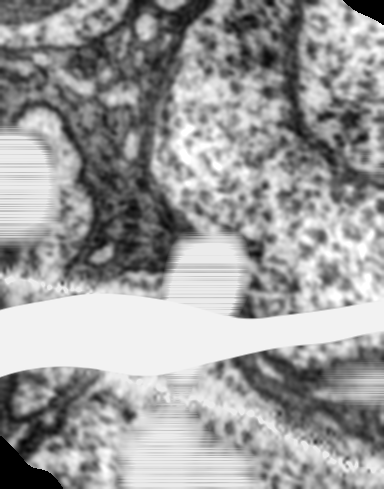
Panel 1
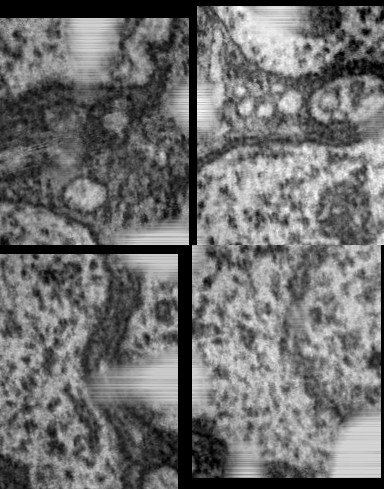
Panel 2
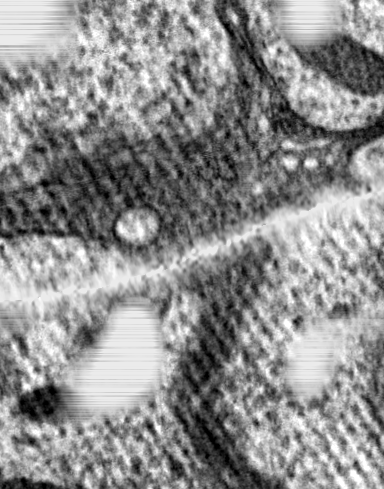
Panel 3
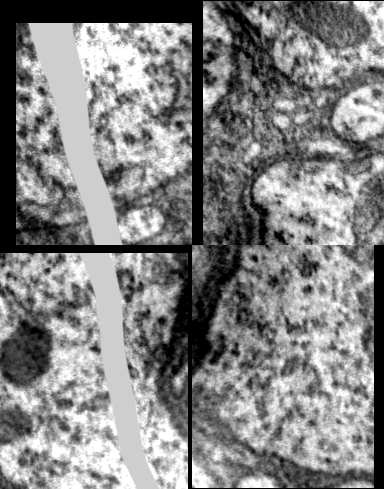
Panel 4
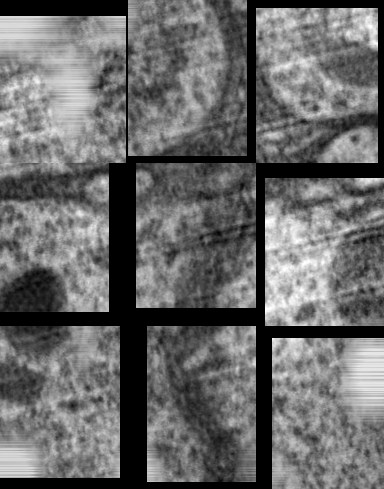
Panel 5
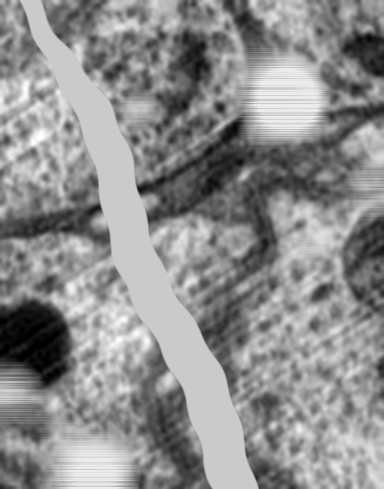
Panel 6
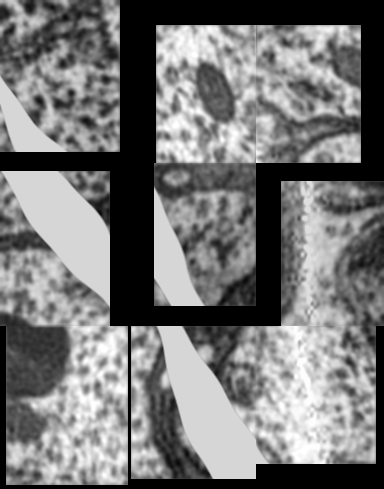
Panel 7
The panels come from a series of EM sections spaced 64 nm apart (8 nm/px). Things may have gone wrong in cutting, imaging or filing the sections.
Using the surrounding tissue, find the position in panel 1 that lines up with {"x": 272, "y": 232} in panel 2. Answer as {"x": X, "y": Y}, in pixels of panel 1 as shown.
{"x": 243, "y": 126}

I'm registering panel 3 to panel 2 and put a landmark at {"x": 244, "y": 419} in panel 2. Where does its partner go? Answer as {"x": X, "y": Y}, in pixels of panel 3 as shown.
{"x": 314, "y": 482}

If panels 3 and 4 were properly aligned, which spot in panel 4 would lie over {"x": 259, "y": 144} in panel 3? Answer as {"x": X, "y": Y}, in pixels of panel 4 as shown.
{"x": 252, "y": 106}

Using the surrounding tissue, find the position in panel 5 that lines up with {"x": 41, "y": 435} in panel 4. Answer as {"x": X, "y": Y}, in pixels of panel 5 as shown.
{"x": 43, "y": 395}

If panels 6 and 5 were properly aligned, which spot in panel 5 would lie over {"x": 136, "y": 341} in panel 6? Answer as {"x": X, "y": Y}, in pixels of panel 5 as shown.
{"x": 161, "y": 303}

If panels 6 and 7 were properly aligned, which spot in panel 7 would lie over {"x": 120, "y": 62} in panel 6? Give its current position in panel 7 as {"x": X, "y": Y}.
{"x": 111, "y": 52}

